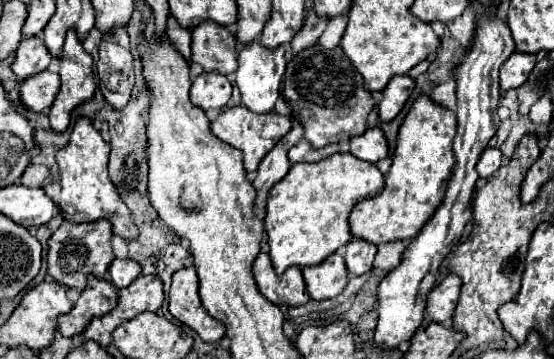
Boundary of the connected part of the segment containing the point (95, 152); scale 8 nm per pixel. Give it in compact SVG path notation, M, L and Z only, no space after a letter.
M86 117L76 119L76 125L70 135L68 147L60 149L56 153L58 173L60 173L60 187L62 187L62 213L66 221L82 223L82 221L98 221L108 219L112 223L114 235L132 241L138 235L138 227L134 225L128 207L124 205L120 193L110 183L108 177L108 153L110 145L100 137L100 133L94 129L94 123Z

